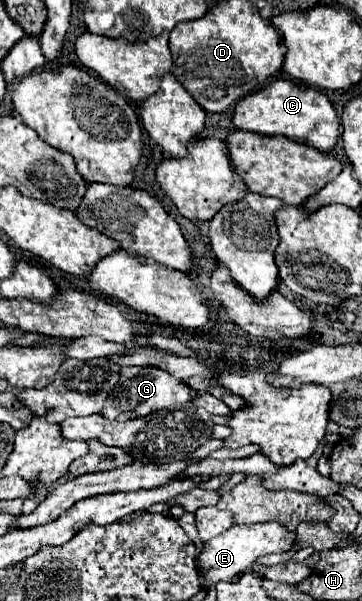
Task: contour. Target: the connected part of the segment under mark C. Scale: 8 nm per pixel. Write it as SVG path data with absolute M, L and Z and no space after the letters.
M276 79L264 89L238 101L232 115L232 123L234 123L234 129L240 129L240 131L250 131L250 133L266 135L266 137L284 135L292 141L304 143L318 151L332 151L340 135L338 115L330 99L324 93L316 91L314 87L300 81L290 81L290 79Z

